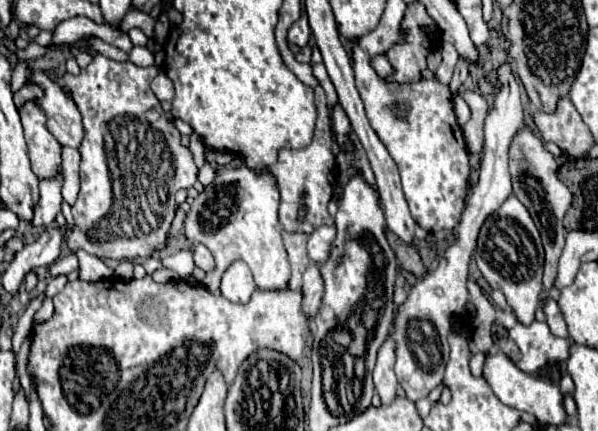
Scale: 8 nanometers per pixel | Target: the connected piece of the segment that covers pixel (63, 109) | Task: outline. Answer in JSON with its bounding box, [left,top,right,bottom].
[27,71,83,147]

